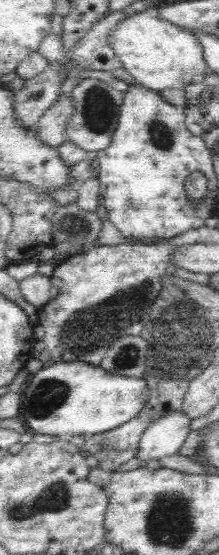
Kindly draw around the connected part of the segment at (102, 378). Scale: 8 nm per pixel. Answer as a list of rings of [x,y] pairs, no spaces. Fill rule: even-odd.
[[[55,362],[30,375],[23,390],[20,418],[33,434],[59,438],[87,436],[114,430],[143,409],[150,389],[142,377],[112,374],[100,365],[85,362]]]

